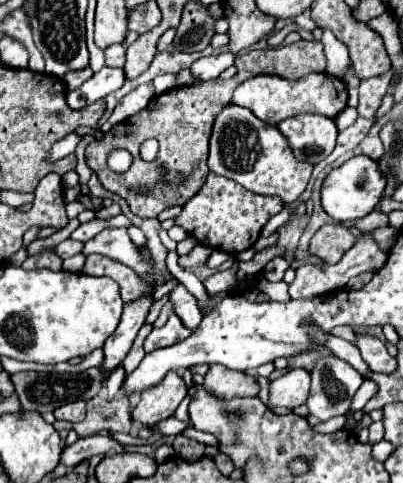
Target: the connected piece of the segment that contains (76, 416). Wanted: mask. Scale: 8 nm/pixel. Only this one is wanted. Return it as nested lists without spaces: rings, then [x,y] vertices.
[[[73,401],[73,403],[67,403],[59,409],[53,411],[57,419],[63,419],[63,421],[71,421],[71,423],[79,423],[83,421],[85,417],[85,401]]]

